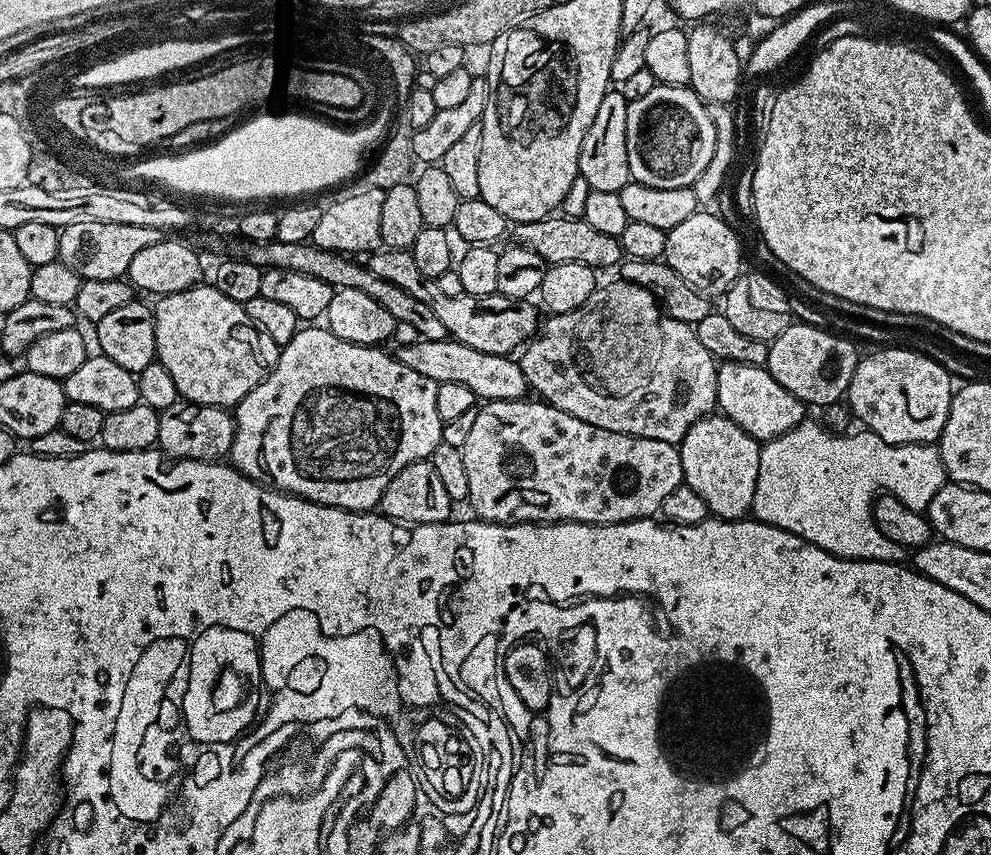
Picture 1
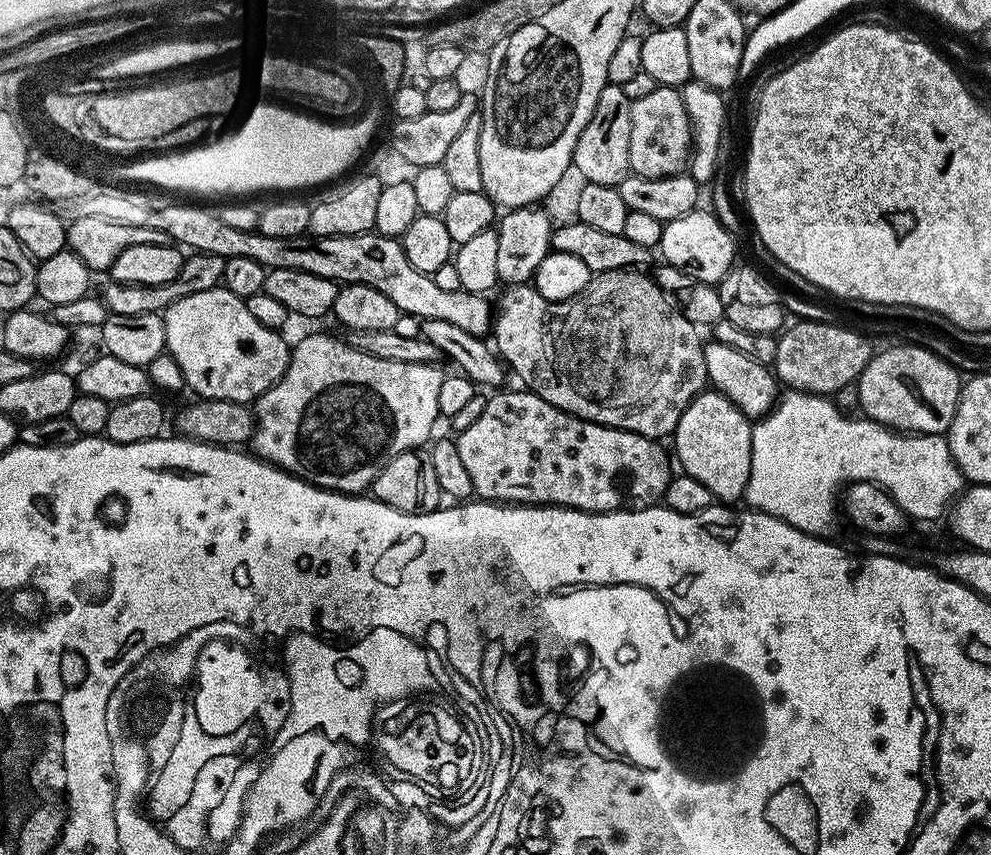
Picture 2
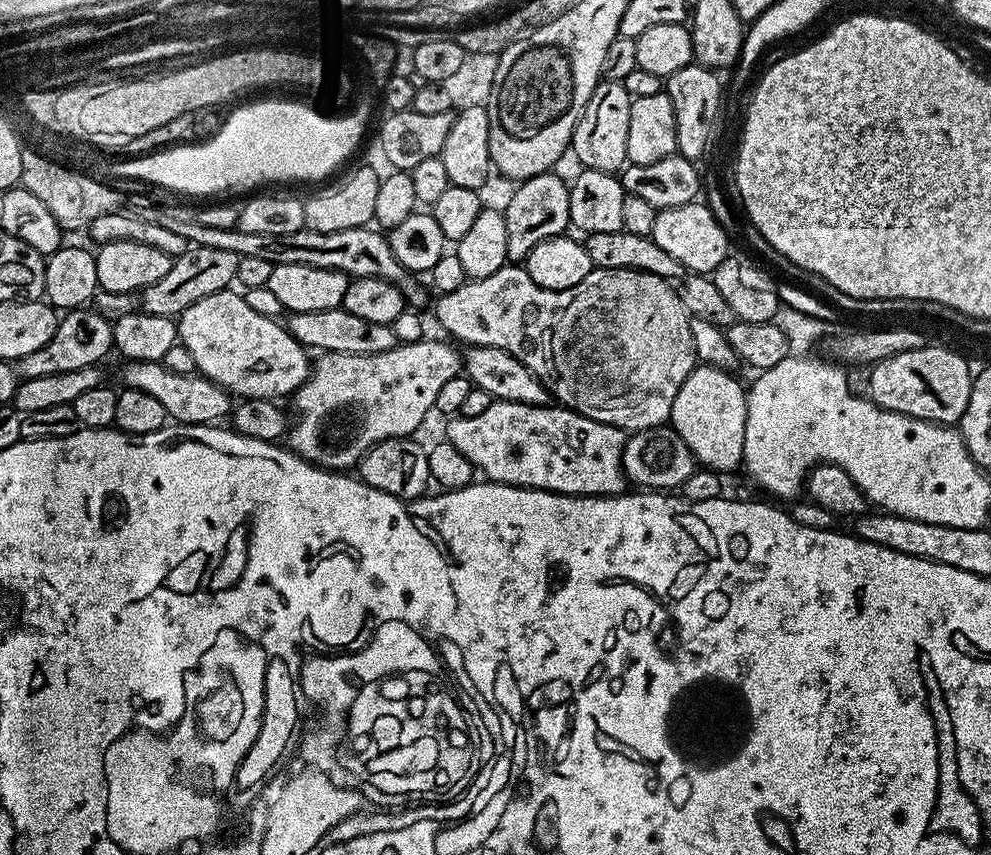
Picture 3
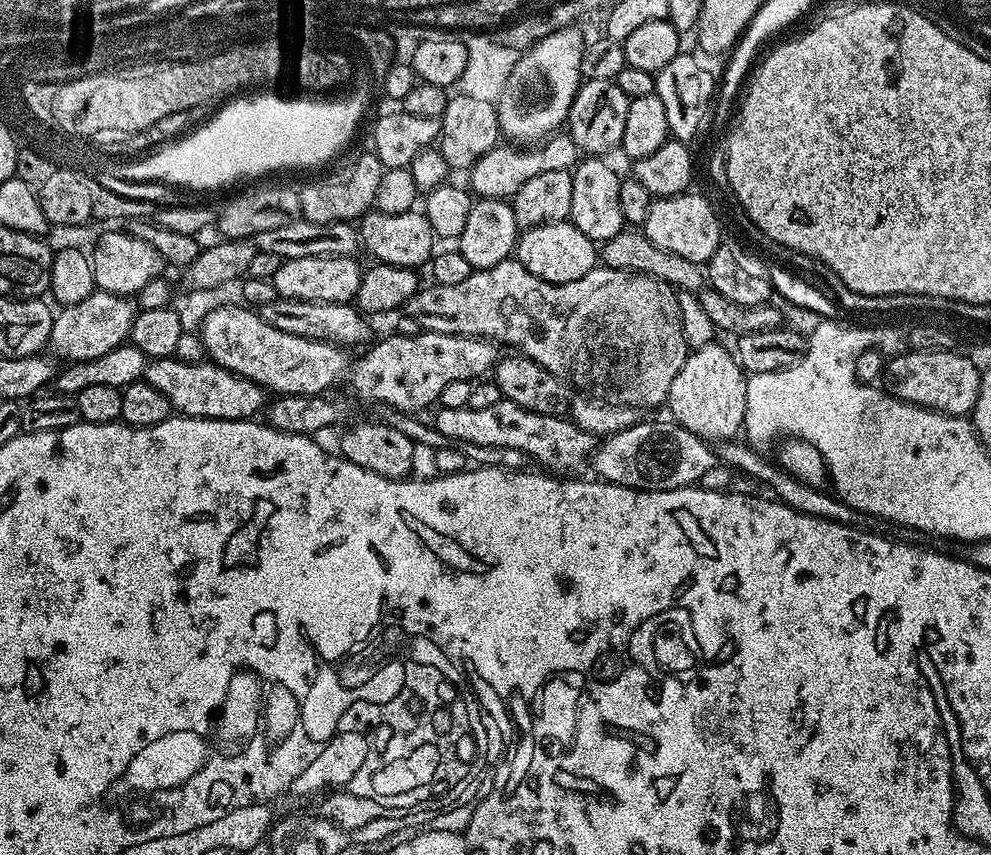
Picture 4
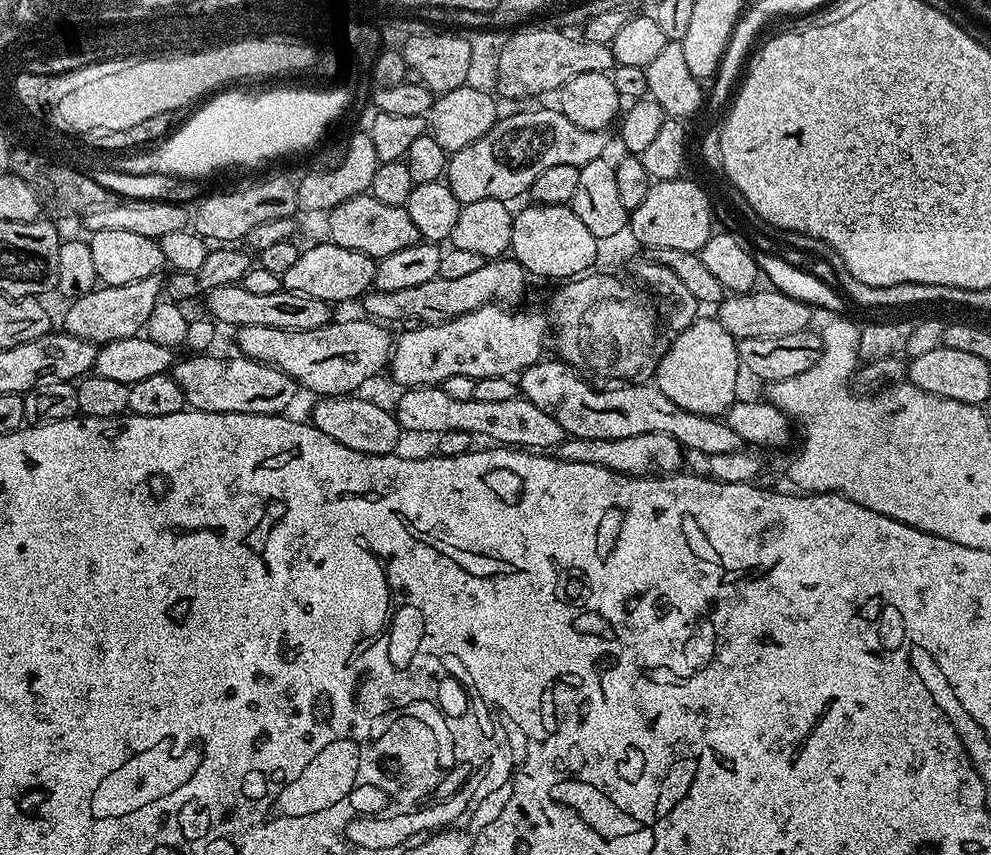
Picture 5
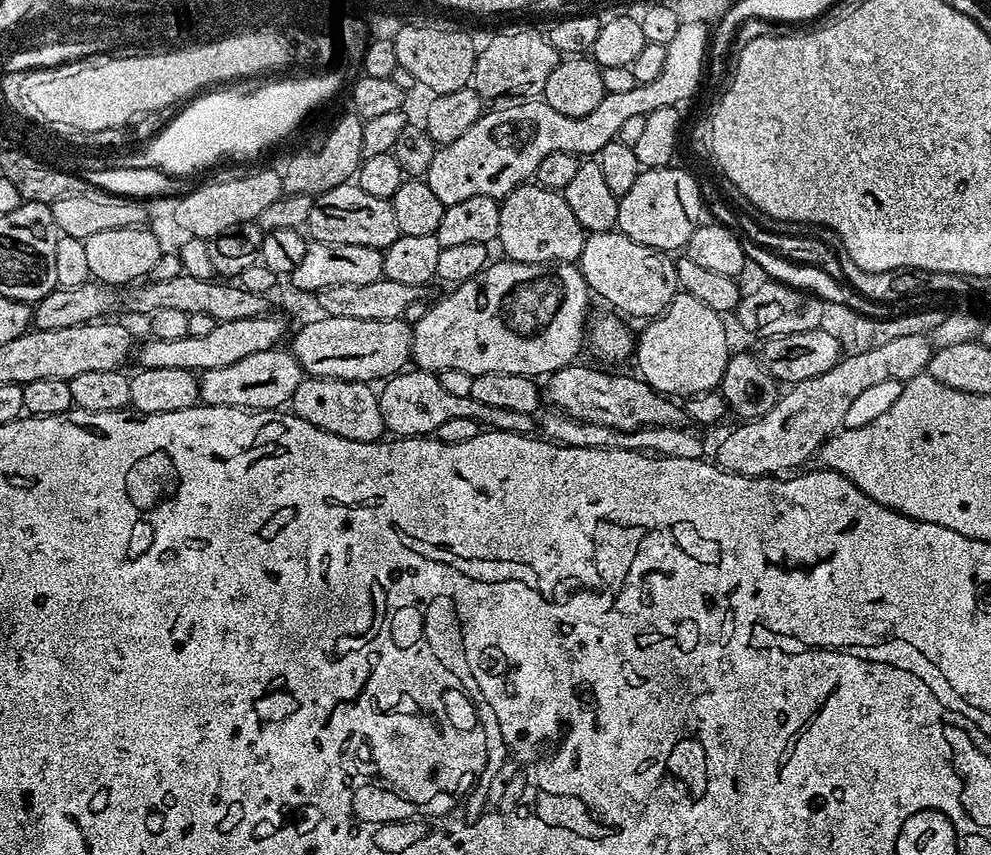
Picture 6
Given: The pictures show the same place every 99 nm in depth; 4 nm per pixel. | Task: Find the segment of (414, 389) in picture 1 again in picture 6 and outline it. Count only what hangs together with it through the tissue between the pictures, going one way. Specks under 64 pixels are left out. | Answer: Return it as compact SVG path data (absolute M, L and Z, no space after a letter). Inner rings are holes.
M500 258L497 264L496 261L489 263L488 267L481 270L477 276L455 285L449 292L452 293L449 296L442 297L436 305L433 303L429 307L428 312L422 314L422 318L412 329L412 360L417 369L439 374L442 370L453 368L454 370L466 370L466 374L470 374L473 377L478 374L501 372L502 374L522 374L523 376L531 376L533 378L544 378L573 363L579 357L576 355L579 354L580 347L582 349L585 347L586 325L590 320L590 315L588 316L590 293L586 278L581 274L579 267L575 263L531 264L530 262L518 262L517 260Z

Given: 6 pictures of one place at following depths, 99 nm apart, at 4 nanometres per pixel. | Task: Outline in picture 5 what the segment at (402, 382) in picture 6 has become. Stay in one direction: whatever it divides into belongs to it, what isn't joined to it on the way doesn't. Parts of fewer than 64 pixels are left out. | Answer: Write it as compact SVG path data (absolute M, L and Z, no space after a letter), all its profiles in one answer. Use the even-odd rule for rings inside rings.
M440 386L403 389L398 398L398 406L394 410L394 415L405 433L432 432L431 434L439 434L450 430L462 430L463 432L471 432L473 437L476 438L489 436L492 439L489 441L500 446L515 446L525 450L555 449L566 436L562 426L558 426L558 422L554 422L554 418L550 418L550 414L546 414L546 410L538 410L538 406L534 406L523 398L507 400L506 402L478 402L474 399L459 400L458 398L450 398L450 394L446 394L443 387Z

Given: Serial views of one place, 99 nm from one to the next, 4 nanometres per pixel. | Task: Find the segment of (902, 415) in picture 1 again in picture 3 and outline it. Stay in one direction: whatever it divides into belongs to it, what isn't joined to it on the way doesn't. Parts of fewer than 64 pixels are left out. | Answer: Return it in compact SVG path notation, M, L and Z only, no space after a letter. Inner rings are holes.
M925 346L899 352L871 365L868 396L879 408L891 412L929 420L932 424L959 425L966 402L970 402L974 379L974 368L968 365L968 360L967 355L943 346Z

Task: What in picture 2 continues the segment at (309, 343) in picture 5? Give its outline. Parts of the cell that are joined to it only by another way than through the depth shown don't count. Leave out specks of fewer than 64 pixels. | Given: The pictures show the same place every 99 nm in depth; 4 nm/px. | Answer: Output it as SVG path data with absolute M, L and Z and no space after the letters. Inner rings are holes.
M222 286L202 290L202 294L178 298L178 302L171 304L162 315L166 351L178 362L178 366L182 366L184 383L197 392L197 397L251 405L266 390L270 390L270 386L277 384L288 368L290 344L280 337L281 333L277 329L262 326L262 322L250 314L247 303Z

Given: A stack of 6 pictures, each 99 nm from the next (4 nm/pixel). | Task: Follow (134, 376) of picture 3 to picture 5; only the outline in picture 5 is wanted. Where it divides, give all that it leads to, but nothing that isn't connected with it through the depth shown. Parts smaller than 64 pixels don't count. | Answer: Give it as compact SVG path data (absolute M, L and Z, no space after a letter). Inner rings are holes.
M188 354L185 360L177 359L170 374L184 395L185 405L194 412L213 412L214 414L258 414L259 416L278 416L287 413L292 399L298 393L296 381L280 368L252 360L248 356L212 356L213 354Z

